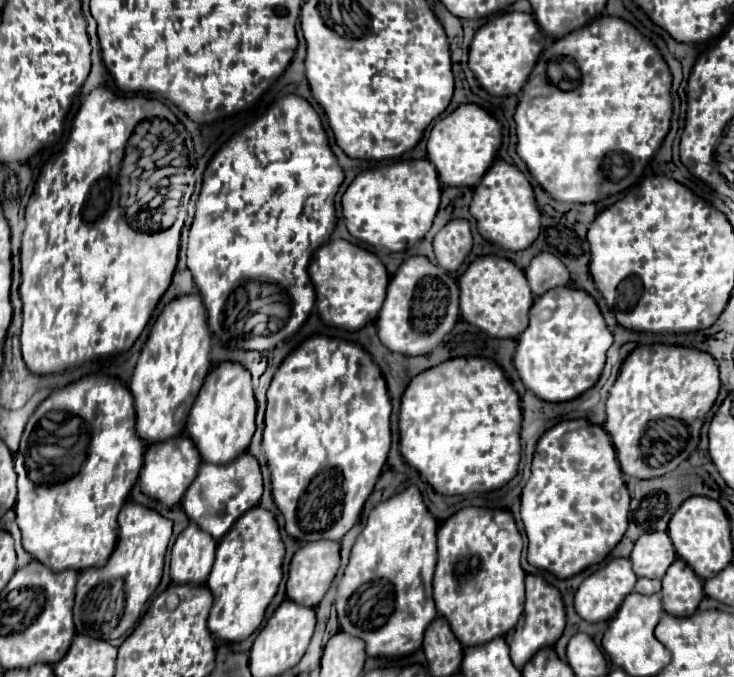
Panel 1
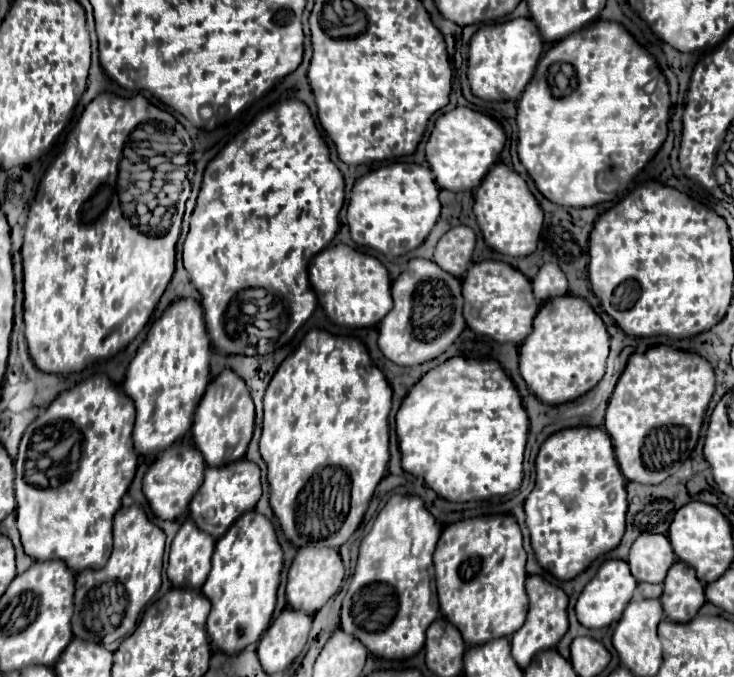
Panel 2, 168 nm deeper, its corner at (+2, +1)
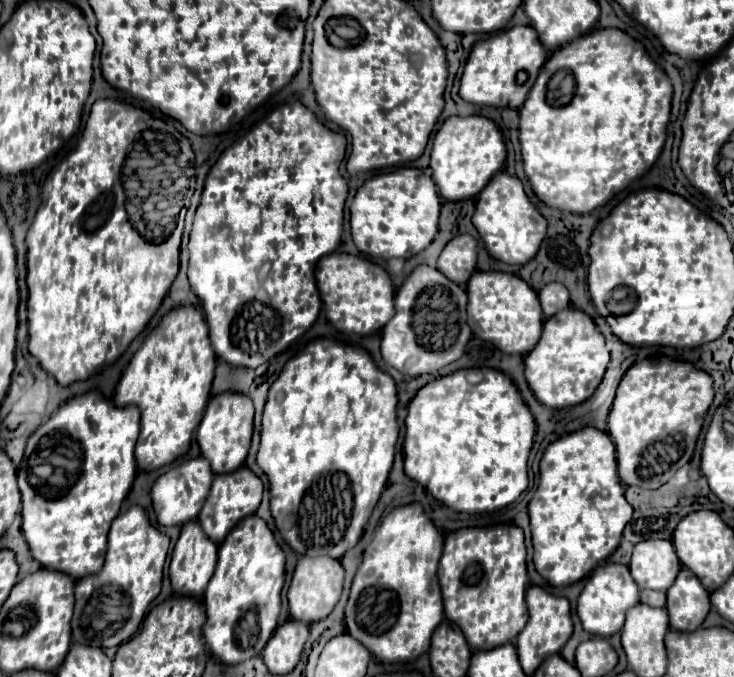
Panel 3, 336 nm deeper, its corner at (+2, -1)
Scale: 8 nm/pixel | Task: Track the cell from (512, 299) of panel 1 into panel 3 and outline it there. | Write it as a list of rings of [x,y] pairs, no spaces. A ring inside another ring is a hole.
[[[474,272],[468,280],[468,326],[474,336],[492,342],[508,354],[528,354],[542,334],[544,314],[536,292],[514,274],[506,272]]]

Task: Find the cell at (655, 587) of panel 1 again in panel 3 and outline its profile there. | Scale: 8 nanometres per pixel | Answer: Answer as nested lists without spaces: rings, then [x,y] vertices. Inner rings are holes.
[[[640,590],[640,602],[648,604],[648,606],[664,608],[664,604],[666,604],[666,594],[664,594],[664,592],[658,592],[658,590]]]

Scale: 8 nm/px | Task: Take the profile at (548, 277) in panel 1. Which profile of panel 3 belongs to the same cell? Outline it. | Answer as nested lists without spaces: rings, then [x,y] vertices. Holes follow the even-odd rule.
[[[560,282],[546,284],[538,292],[538,298],[540,298],[540,304],[542,304],[542,310],[544,310],[546,318],[550,318],[556,312],[560,312],[560,310],[564,310],[564,308],[570,306],[570,294],[568,294],[566,286],[560,284]]]

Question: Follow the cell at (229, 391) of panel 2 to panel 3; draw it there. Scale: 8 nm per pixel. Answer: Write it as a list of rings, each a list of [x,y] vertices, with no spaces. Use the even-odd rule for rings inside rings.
[[[222,392],[212,396],[202,418],[202,428],[198,426],[196,440],[202,456],[212,464],[214,474],[234,472],[246,460],[250,440],[252,440],[252,422],[254,422],[254,404],[248,396],[238,392]]]

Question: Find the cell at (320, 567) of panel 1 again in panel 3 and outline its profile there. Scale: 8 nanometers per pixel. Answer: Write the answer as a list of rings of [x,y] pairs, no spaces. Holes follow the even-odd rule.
[[[300,556],[290,588],[288,588],[288,606],[290,606],[290,616],[294,620],[312,624],[316,620],[326,618],[336,602],[340,600],[342,594],[342,582],[344,582],[344,568],[338,560],[330,556]]]

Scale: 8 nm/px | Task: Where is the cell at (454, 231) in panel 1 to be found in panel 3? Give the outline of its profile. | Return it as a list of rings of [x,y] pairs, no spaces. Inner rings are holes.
[[[460,234],[452,238],[438,258],[438,268],[452,282],[464,286],[472,272],[476,270],[476,240],[470,234]]]

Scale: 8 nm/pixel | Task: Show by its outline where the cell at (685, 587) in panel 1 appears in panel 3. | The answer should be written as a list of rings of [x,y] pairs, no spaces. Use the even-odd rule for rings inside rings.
[[[682,568],[674,584],[668,588],[666,610],[670,616],[670,628],[682,632],[696,630],[710,612],[708,592],[688,568]]]

